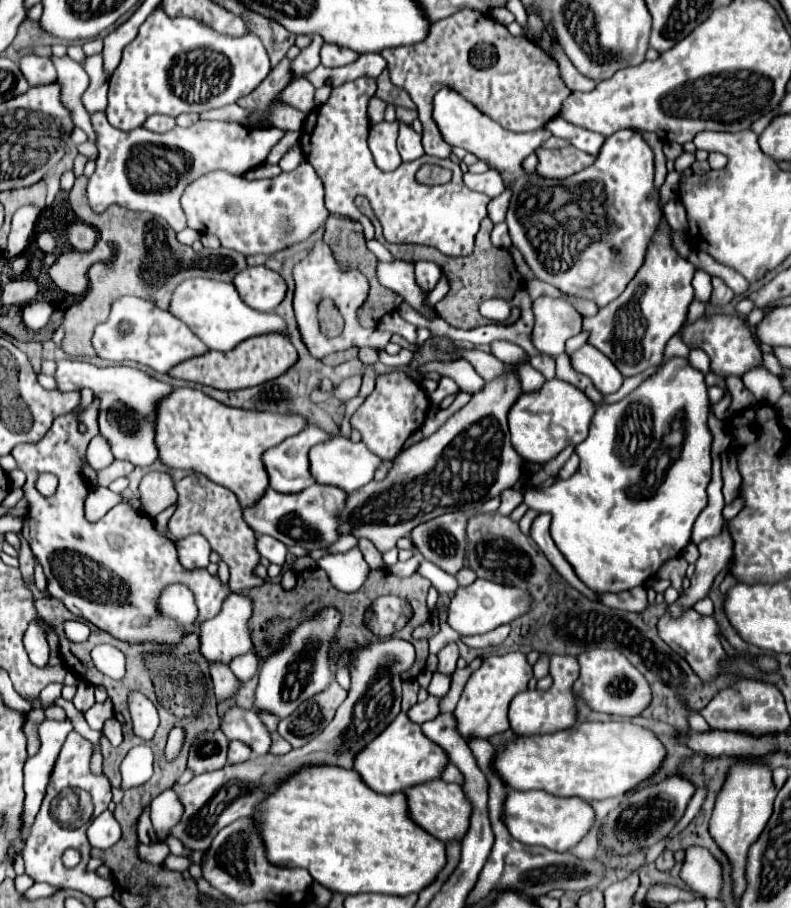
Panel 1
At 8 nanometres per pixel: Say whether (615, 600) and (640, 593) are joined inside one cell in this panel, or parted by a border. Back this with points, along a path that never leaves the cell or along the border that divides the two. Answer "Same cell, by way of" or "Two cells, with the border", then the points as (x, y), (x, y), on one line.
Same cell, by way of (637, 603)

